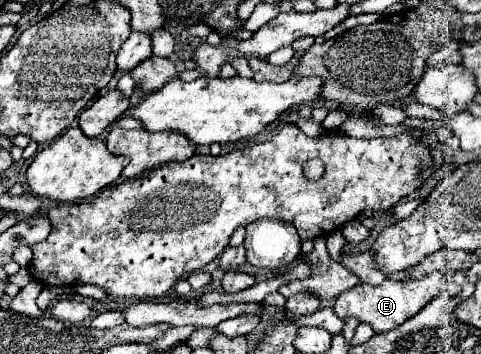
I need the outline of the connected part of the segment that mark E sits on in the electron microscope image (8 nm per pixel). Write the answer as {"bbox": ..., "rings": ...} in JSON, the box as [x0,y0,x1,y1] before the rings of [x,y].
{"bbox":[335,271,447,333],"rings":[[[441,271],[429,273],[423,279],[417,281],[389,281],[385,279],[381,285],[355,285],[351,289],[347,289],[345,293],[341,293],[335,301],[335,313],[337,317],[357,317],[361,323],[369,323],[373,325],[375,333],[385,333],[391,331],[395,327],[399,327],[401,323],[405,323],[409,317],[417,315],[435,295],[439,295],[441,291],[447,291],[447,275]]]}

